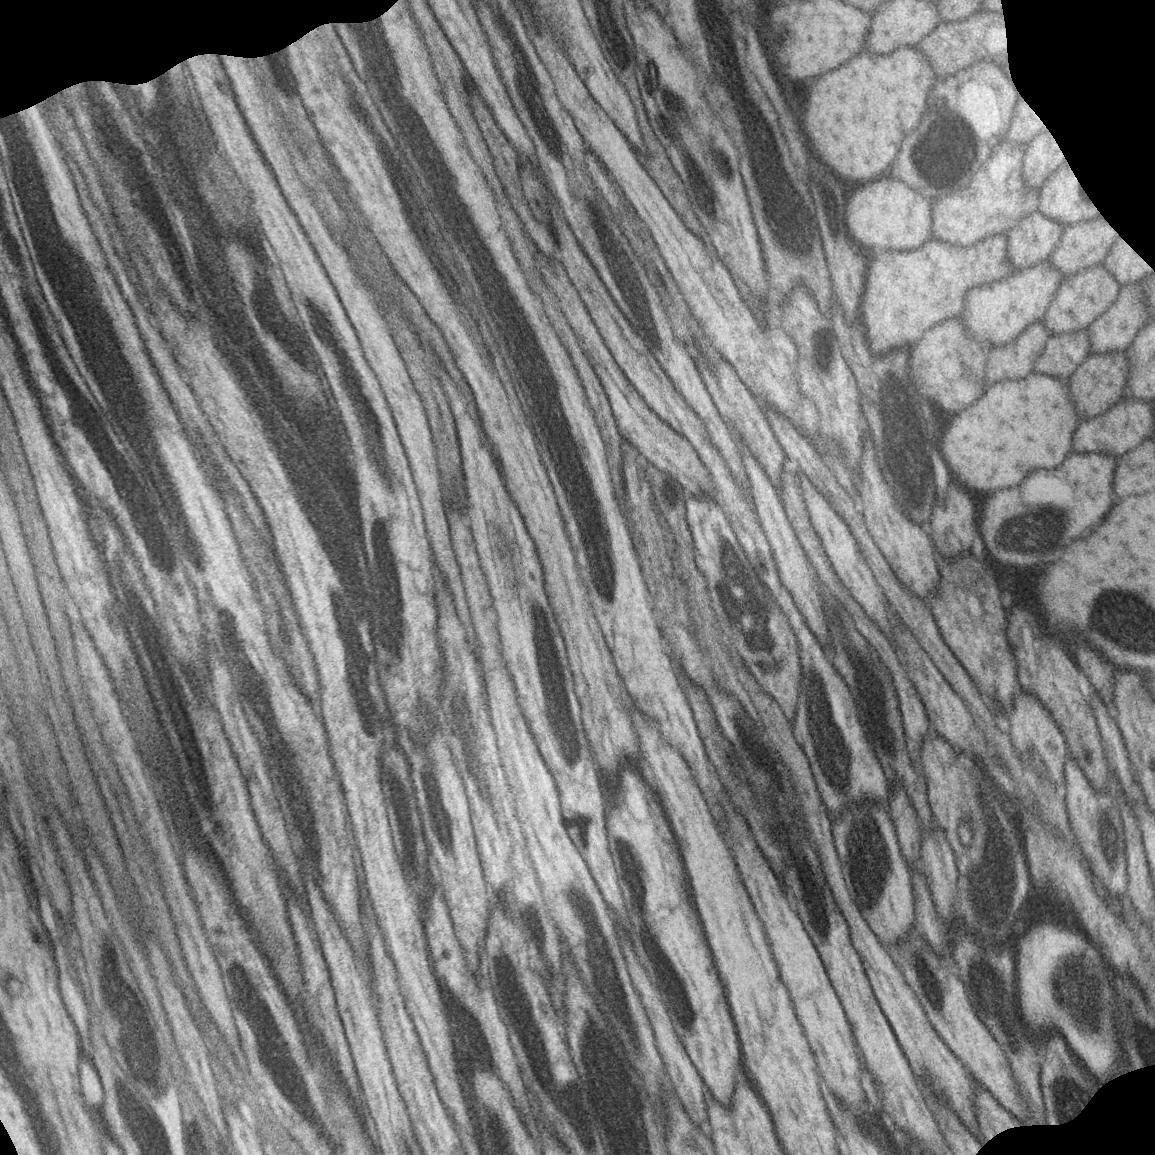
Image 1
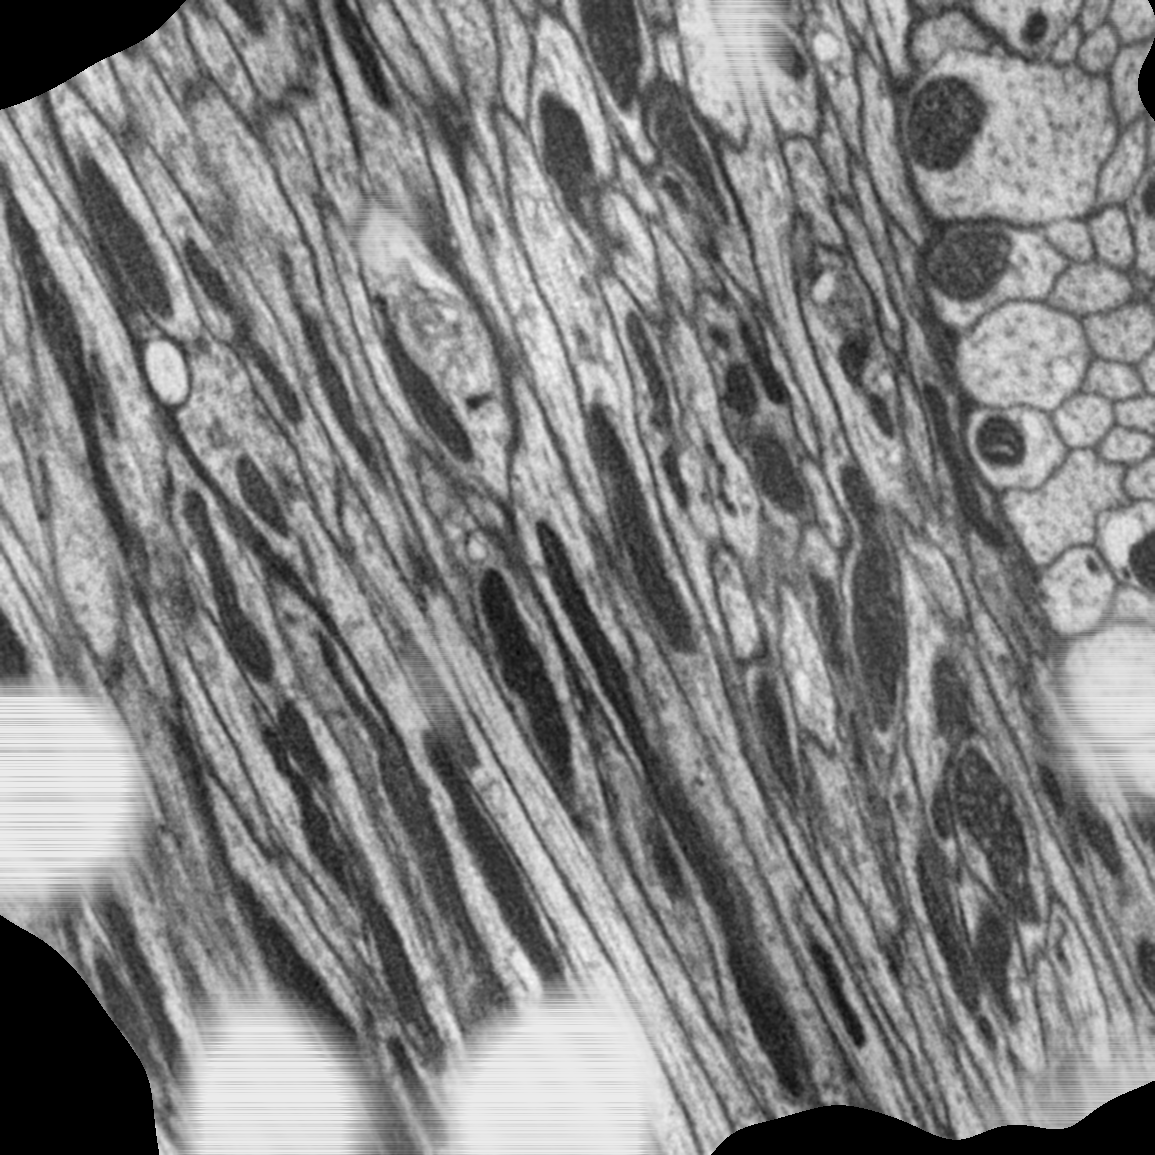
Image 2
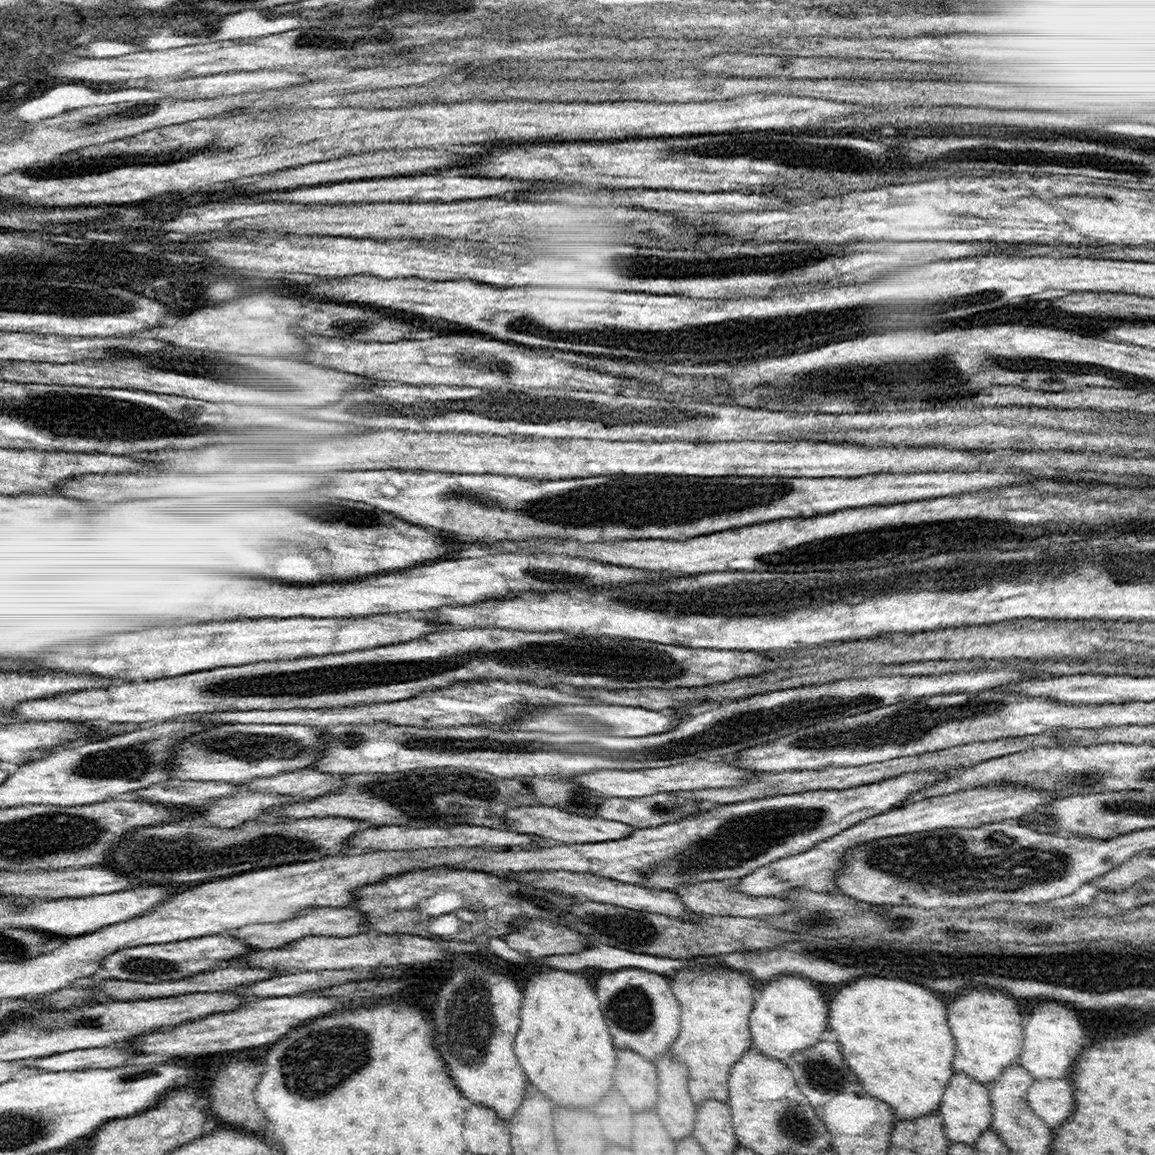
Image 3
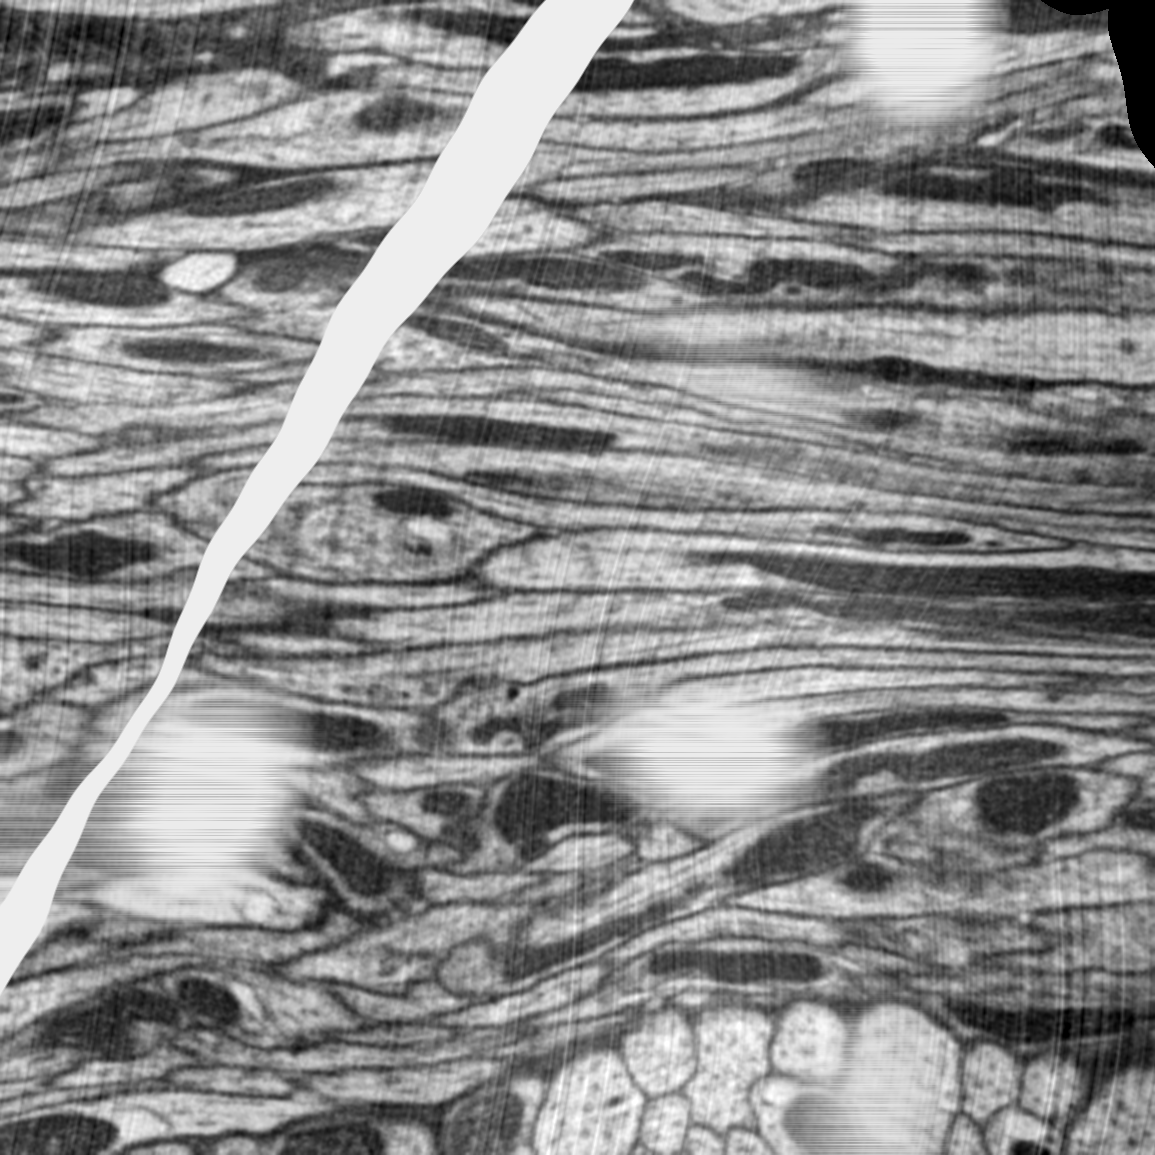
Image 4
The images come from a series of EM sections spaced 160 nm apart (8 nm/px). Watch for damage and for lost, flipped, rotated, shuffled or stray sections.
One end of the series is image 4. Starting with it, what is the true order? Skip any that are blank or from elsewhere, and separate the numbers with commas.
4, 2, 3, 1

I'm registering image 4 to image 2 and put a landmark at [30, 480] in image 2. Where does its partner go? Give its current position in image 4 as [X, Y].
[264, 112]

